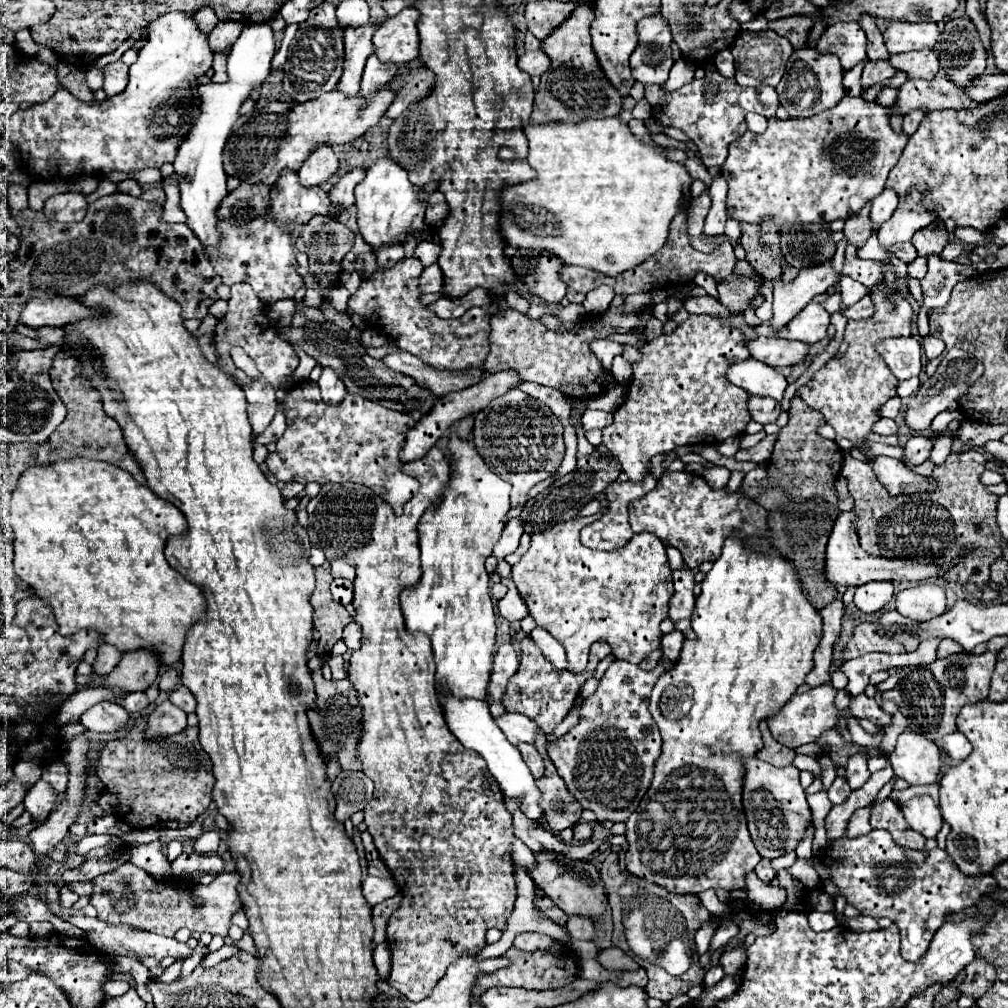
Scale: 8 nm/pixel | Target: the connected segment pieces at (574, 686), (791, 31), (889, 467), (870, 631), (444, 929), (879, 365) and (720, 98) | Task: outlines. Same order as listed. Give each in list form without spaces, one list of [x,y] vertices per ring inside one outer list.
[[[529,635],[519,641],[519,649],[521,649],[521,665],[519,665],[519,671],[513,675],[513,681],[509,681],[509,689],[503,697],[503,705],[507,713],[519,711],[519,713],[525,713],[527,717],[533,717],[541,725],[541,729],[545,729],[545,733],[551,733],[567,717],[585,679],[589,679],[593,671],[597,669],[599,661],[611,653],[611,647],[607,641],[597,641],[593,645],[593,659],[589,663],[589,669],[583,675],[573,675],[573,673],[555,669]]]
[[[791,15],[791,17],[769,21],[769,29],[787,37],[787,41],[795,49],[807,45],[807,33],[809,33],[811,25],[813,25],[813,19],[809,15]]]
[[[879,455],[879,457],[873,459],[873,471],[875,471],[877,479],[893,495],[897,495],[897,493],[913,493],[913,491],[921,493],[925,489],[933,489],[933,481],[913,473],[899,459]]]
[[[859,623],[853,629],[853,635],[851,635],[849,643],[841,651],[841,659],[849,661],[849,659],[855,659],[855,657],[859,657],[863,653],[871,653],[871,651],[901,653],[903,645],[897,643],[897,641],[885,641],[883,637],[879,637],[875,633],[875,625],[873,623]]]
[[[433,447],[427,451],[425,457],[415,459],[411,463],[405,463],[405,473],[415,477],[419,481],[419,491],[417,495],[413,495],[411,501],[407,501],[403,505],[403,517],[395,515],[393,507],[377,497],[371,489],[367,487],[351,487],[351,483],[329,483],[323,485],[319,495],[313,497],[307,505],[307,513],[309,513],[309,527],[307,527],[307,535],[313,547],[319,547],[325,557],[329,561],[333,559],[343,559],[349,565],[353,565],[357,569],[357,577],[355,577],[355,595],[353,595],[353,605],[355,605],[355,615],[353,621],[361,625],[361,649],[357,649],[349,661],[349,681],[353,681],[357,693],[359,693],[359,701],[361,707],[365,709],[365,727],[363,727],[363,737],[361,737],[361,745],[359,745],[359,757],[363,763],[363,771],[365,775],[375,783],[375,793],[373,793],[373,801],[369,801],[363,809],[365,813],[365,825],[367,831],[371,833],[377,851],[381,853],[383,861],[389,865],[393,879],[399,885],[399,893],[403,895],[403,903],[401,907],[391,915],[389,919],[389,927],[387,927],[387,947],[391,951],[391,973],[387,983],[391,987],[395,987],[399,993],[403,993],[407,999],[413,1001],[421,1001],[429,995],[429,989],[433,985],[437,985],[437,981],[445,975],[447,967],[451,963],[455,963],[459,957],[463,955],[473,955],[477,951],[481,951],[485,947],[485,933],[487,929],[495,927],[495,929],[505,929],[507,927],[507,919],[513,913],[513,905],[515,905],[515,897],[517,897],[517,889],[515,889],[515,879],[513,879],[513,861],[511,861],[511,841],[513,841],[513,829],[511,829],[511,813],[505,809],[503,805],[503,793],[499,791],[499,785],[493,781],[491,773],[487,771],[485,761],[481,759],[481,755],[477,755],[475,751],[465,749],[457,737],[449,731],[445,717],[443,717],[443,709],[441,705],[437,705],[437,691],[435,687],[436,665],[433,661],[433,652],[430,639],[427,637],[413,637],[411,633],[405,633],[405,621],[403,621],[403,613],[401,613],[401,603],[399,603],[399,593],[401,589],[413,585],[413,581],[417,581],[417,577],[421,577],[421,565],[419,565],[419,543],[417,543],[417,523],[421,519],[421,515],[431,509],[437,507],[445,487],[449,485],[451,473],[449,473],[449,463],[445,461],[445,455]]]
[[[875,261],[883,271],[883,281],[869,289],[869,297],[875,303],[873,317],[861,321],[847,321],[843,339],[849,343],[841,359],[831,359],[823,369],[819,369],[807,385],[799,389],[799,395],[807,405],[821,411],[825,421],[835,429],[839,437],[851,443],[865,443],[867,435],[873,433],[873,425],[881,419],[879,407],[895,397],[897,377],[887,369],[875,351],[877,343],[889,337],[909,337],[913,325],[913,309],[905,295],[897,291],[895,265],[891,261]]]
[[[717,71],[703,79],[693,79],[691,83],[683,85],[677,91],[665,93],[661,85],[647,85],[645,87],[645,99],[653,107],[653,117],[663,123],[665,127],[677,127],[681,129],[689,139],[693,139],[699,147],[701,161],[711,167],[721,167],[727,159],[727,149],[733,141],[737,141],[747,125],[745,125],[745,113],[755,111],[759,115],[771,117],[775,115],[775,109],[779,105],[777,93],[769,85],[757,87],[741,87],[735,79],[725,79]]]

